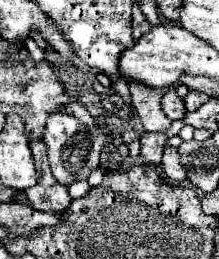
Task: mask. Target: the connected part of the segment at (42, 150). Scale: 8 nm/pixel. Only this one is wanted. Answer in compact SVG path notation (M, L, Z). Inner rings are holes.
M30 141L32 157L38 171L38 183L32 189L26 189L26 199L30 201L32 209L38 211L62 211L70 207L70 193L64 185L60 185L52 173L48 157L46 157L46 145L44 141Z

